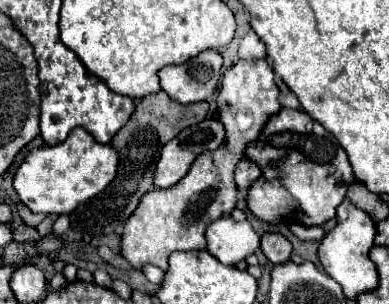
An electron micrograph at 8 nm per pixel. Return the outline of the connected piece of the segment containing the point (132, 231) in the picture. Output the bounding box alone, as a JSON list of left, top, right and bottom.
[122,58,282,270]

